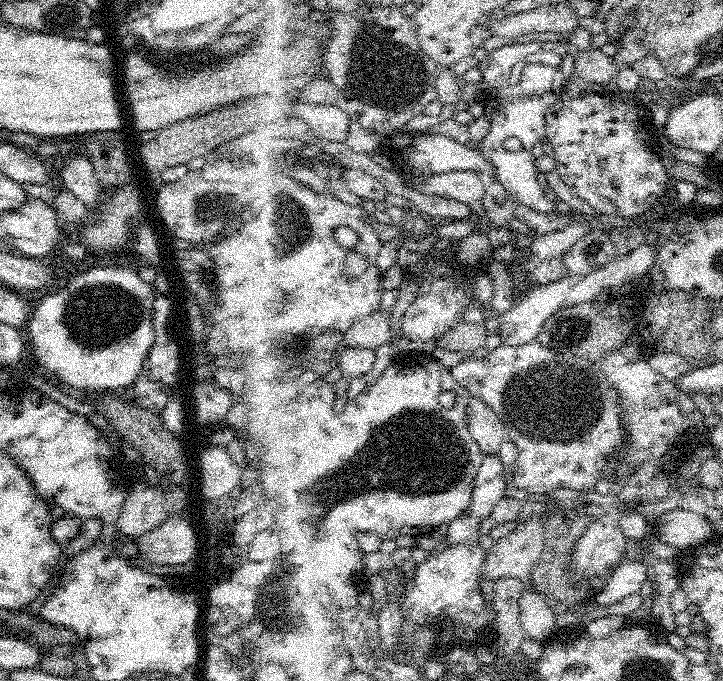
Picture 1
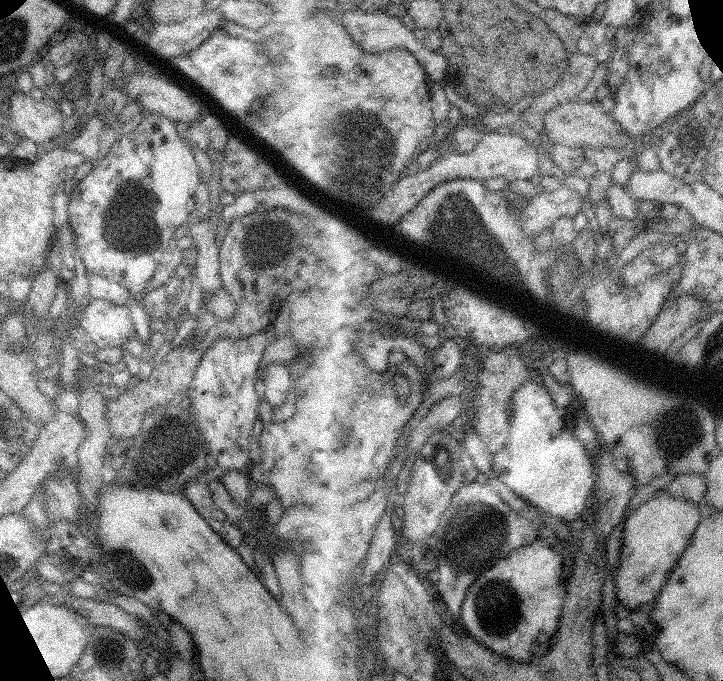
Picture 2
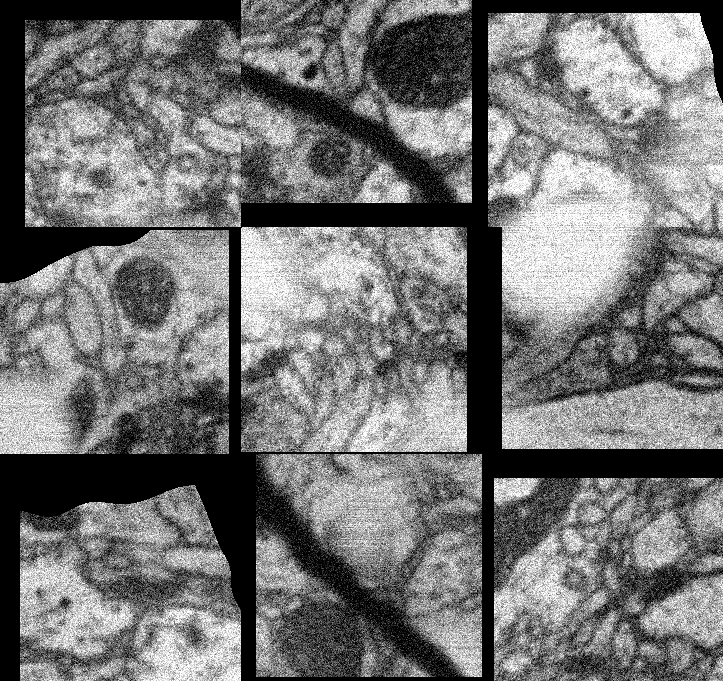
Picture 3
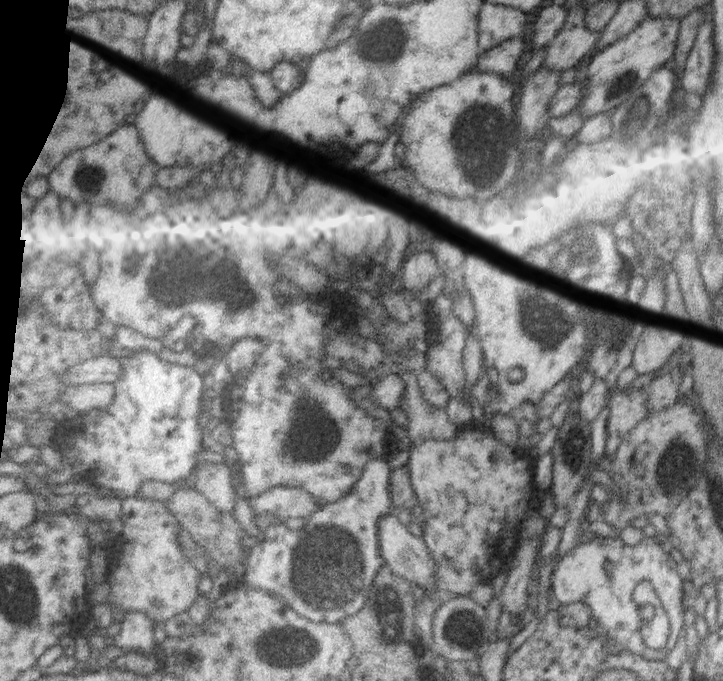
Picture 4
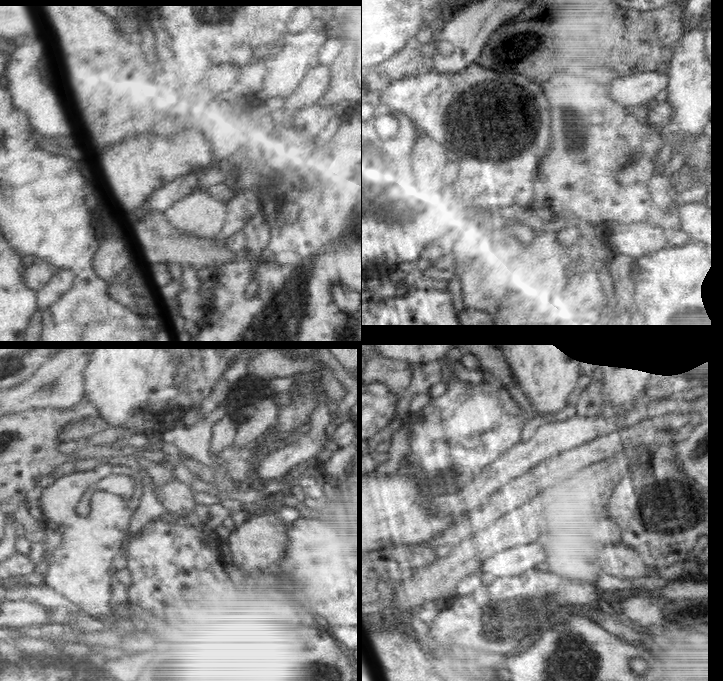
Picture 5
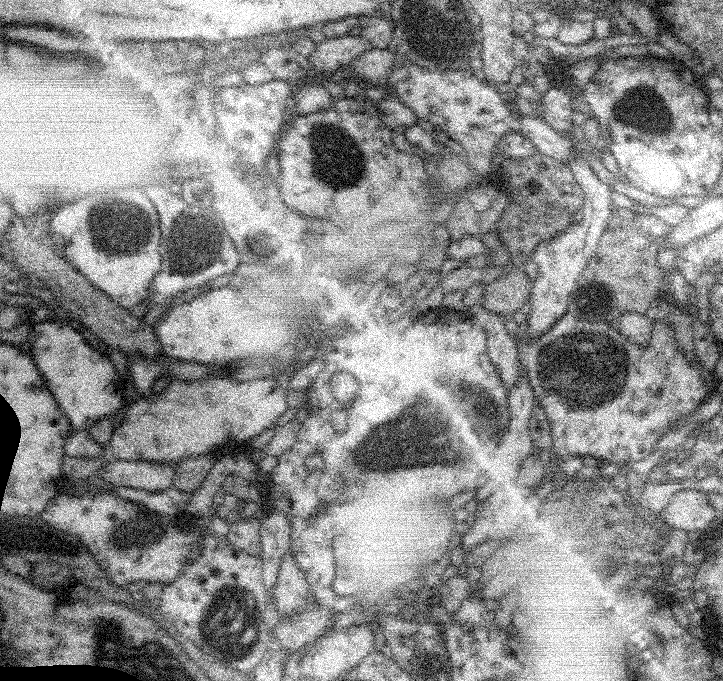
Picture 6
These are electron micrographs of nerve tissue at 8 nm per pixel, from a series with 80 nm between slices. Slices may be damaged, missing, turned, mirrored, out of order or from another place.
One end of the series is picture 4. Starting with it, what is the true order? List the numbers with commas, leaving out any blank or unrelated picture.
4, 5, 1, 3, 6, 2

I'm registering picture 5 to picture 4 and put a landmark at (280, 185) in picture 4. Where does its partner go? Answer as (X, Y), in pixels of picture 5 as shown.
(171, 285)

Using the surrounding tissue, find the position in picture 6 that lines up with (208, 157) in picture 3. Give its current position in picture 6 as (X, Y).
(540, 112)

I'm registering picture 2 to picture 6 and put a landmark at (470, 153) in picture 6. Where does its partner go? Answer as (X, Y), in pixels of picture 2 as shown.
(263, 345)

